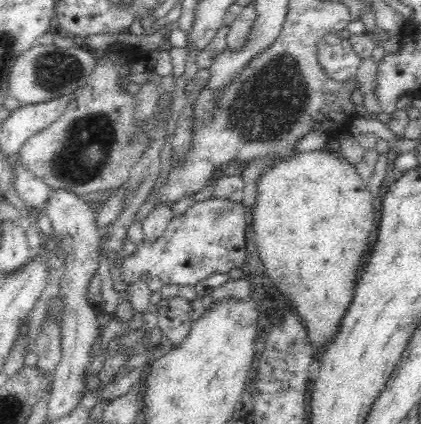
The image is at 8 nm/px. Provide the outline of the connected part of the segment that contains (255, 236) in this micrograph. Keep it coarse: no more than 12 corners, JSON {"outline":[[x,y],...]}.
{"outline":[[322,147],[256,182],[252,242],[314,347],[348,312],[374,214]]}

